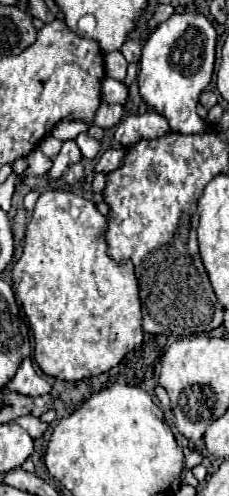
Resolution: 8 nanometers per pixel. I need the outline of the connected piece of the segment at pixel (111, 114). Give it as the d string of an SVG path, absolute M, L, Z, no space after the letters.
M101 102L97 114L95 114L95 124L101 126L101 128L113 128L121 122L123 118L123 106L119 104L107 104L107 102Z

